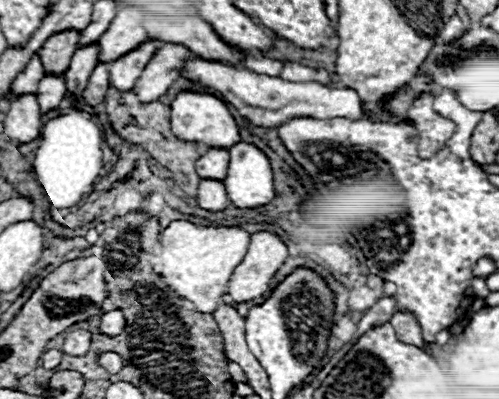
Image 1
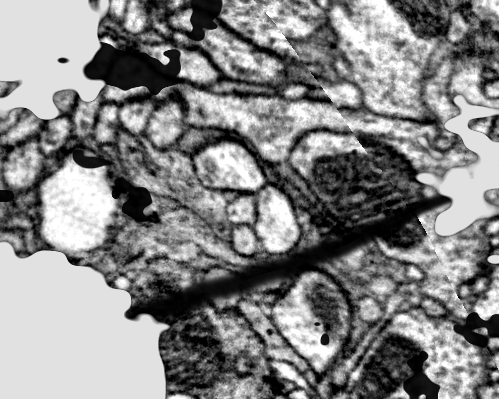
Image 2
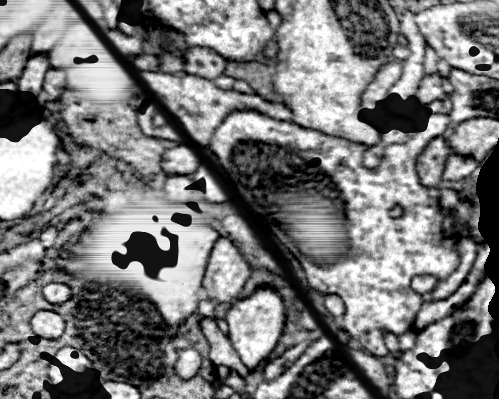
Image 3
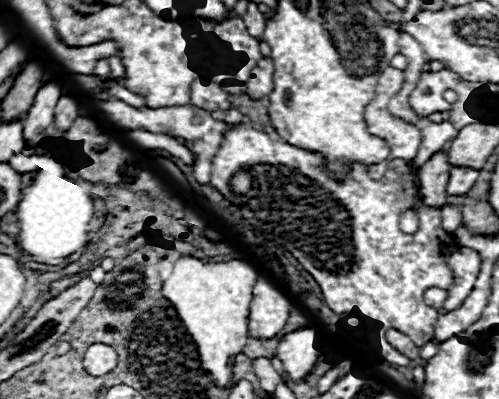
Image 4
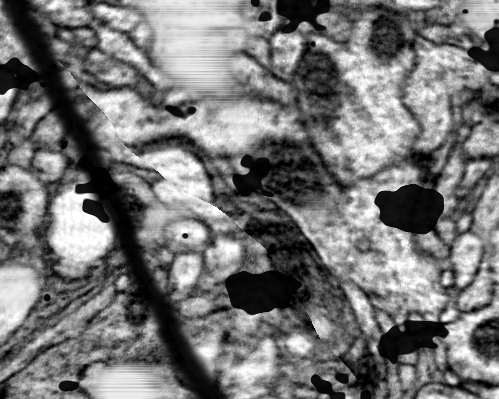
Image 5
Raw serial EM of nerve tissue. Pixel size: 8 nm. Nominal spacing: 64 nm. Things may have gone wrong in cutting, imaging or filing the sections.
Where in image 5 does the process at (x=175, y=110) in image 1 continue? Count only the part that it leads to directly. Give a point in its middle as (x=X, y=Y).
(x=172, y=173)

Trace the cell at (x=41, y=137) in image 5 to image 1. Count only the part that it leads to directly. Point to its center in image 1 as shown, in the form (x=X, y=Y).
(x=56, y=55)

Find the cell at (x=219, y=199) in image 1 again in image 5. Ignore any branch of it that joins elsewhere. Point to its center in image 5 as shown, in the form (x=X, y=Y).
(x=185, y=273)

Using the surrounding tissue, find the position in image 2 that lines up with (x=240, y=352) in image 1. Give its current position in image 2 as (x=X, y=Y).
(x=269, y=342)

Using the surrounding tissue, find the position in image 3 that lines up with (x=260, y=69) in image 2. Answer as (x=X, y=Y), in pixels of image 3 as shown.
(x=195, y=58)

